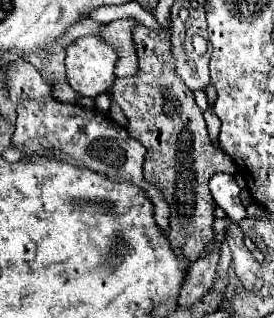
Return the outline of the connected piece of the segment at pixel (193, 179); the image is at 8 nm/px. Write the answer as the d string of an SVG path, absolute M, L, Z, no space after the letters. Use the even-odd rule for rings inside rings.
M141 23L135 25L133 37L137 45L137 57L139 57L139 71L135 77L129 79L115 79L115 103L121 107L121 111L127 115L127 131L131 137L141 141L147 147L145 157L145 179L153 185L157 185L167 203L171 205L171 217L169 217L169 231L167 237L177 251L177 255L183 255L191 263L201 257L205 251L205 245L213 241L213 211L215 201L211 197L211 191L207 191L207 183L215 173L235 173L237 167L233 159L221 151L209 137L207 125L203 119L203 111L195 103L193 91L179 81L179 77L173 71L173 57L171 57L171 43L169 43L171 27L161 27L159 33L143 27Z

